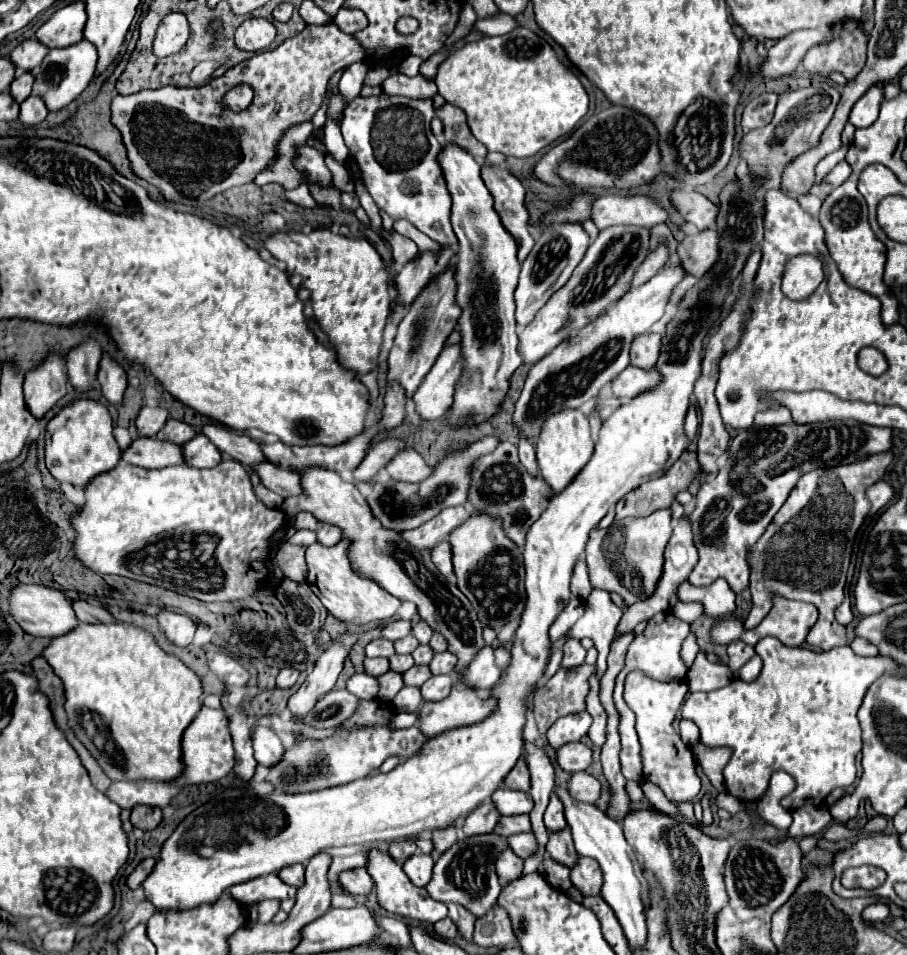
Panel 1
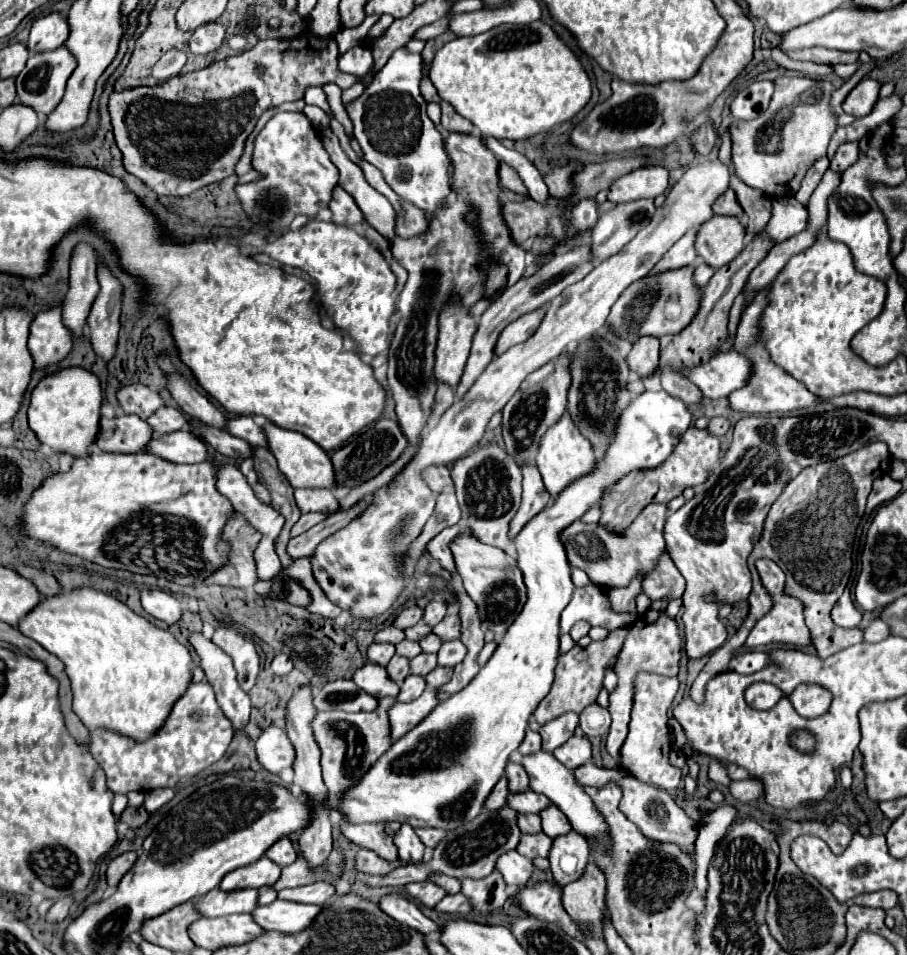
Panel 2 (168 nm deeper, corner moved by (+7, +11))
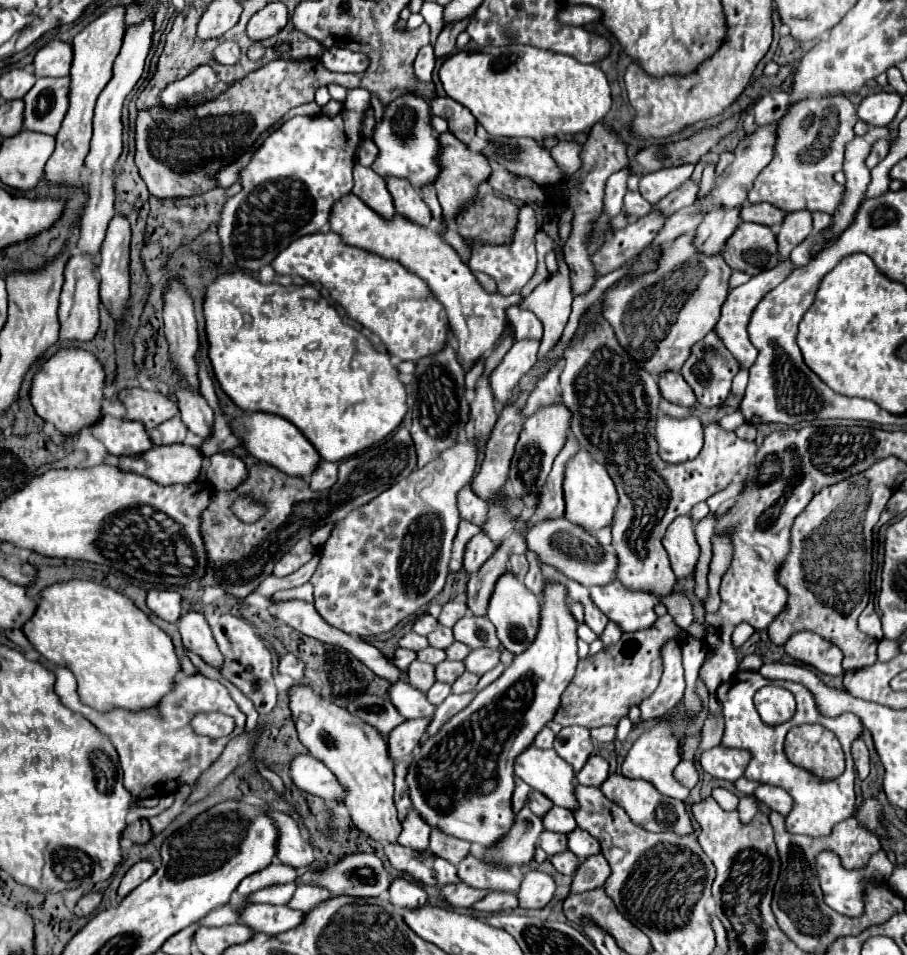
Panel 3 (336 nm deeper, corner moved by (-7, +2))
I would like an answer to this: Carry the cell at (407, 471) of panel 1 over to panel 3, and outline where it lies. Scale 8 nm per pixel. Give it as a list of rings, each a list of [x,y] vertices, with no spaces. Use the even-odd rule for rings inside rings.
[[[464,486],[458,492],[458,510],[464,520],[470,520],[470,522],[482,526],[486,520],[486,508],[488,508],[486,502],[474,494],[472,486]]]

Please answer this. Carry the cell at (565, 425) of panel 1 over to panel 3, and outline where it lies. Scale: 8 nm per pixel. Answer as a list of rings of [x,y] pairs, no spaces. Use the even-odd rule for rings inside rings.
[[[578,450],[568,462],[566,462],[566,470],[564,470],[564,500],[566,500],[566,514],[564,518],[584,526],[584,530],[590,530],[590,534],[594,534],[596,530],[600,530],[602,526],[610,526],[612,524],[612,514],[614,508],[618,504],[618,494],[614,488],[612,478],[608,476],[606,468],[602,464],[598,464],[588,450]]]

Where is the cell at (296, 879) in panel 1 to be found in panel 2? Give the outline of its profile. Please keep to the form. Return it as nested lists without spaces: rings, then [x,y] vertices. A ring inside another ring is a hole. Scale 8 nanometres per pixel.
[[[282,837],[280,841],[276,841],[276,845],[272,845],[272,849],[268,849],[266,857],[278,863],[280,867],[286,867],[296,861],[296,851],[292,847],[292,841],[288,837]]]

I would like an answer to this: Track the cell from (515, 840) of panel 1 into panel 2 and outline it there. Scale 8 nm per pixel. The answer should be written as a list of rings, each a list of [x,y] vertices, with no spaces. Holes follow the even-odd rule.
[[[538,833],[538,835],[522,835],[516,851],[520,851],[528,859],[534,859],[534,857],[548,857],[550,847],[552,839],[544,833]]]

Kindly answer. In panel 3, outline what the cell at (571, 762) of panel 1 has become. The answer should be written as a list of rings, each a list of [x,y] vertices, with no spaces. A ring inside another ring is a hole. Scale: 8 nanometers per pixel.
[[[592,754],[588,760],[586,760],[586,766],[576,774],[576,780],[582,784],[582,786],[600,786],[608,776],[608,762],[598,756],[598,754]]]

